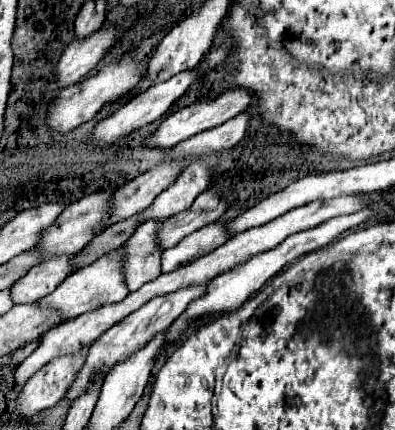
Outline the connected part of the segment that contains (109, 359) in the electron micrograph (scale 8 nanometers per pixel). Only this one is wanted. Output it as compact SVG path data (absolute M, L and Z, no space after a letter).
M207 281L207 283L203 283L203 285L189 285L189 287L183 287L183 289L173 291L173 293L157 295L157 297L153 297L151 301L147 301L145 305L141 305L141 309L133 311L129 317L125 317L123 321L119 321L117 325L113 325L109 331L105 331L105 333L89 347L89 355L87 355L87 361L85 361L85 369L81 371L81 377L73 383L73 389L69 389L69 399L73 401L75 397L79 397L79 393L83 393L83 389L85 389L87 383L89 383L89 379L93 377L93 369L97 369L97 365L101 365L101 361L105 361L105 365L107 365L105 373L107 373L117 361L121 361L121 357L129 357L129 353L133 353L133 349L141 349L141 345L145 345L145 341L147 341L153 333L157 333L157 331L169 327L169 325L187 309L187 305L189 305L191 301L203 297L203 295L207 293L207 289L209 289L209 283L211 283L211 281Z

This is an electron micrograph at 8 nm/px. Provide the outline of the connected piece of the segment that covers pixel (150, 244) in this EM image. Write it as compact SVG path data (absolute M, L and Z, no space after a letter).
M165 219L145 221L137 233L125 243L129 245L129 261L125 261L125 281L131 291L137 291L147 281L161 275L161 247L157 245L157 231Z

